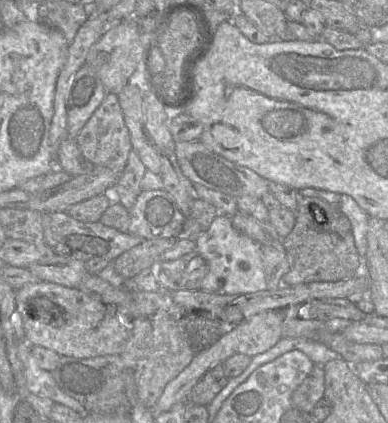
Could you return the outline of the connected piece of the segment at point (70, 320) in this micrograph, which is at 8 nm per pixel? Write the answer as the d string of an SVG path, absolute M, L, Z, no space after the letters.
M39 281L16 290L16 309L20 313L26 341L31 346L53 350L60 356L93 358L119 354L132 332L126 306L107 306L78 288Z

